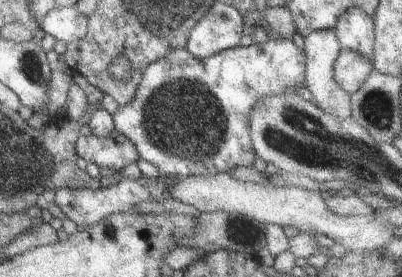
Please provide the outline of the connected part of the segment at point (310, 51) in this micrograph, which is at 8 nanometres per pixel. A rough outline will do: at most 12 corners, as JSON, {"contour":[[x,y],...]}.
{"contour":[[332,29],[304,37],[305,86],[322,113],[351,116],[351,94],[333,80]]}

